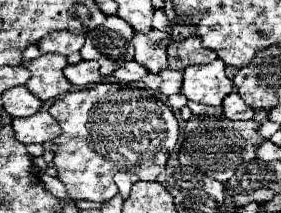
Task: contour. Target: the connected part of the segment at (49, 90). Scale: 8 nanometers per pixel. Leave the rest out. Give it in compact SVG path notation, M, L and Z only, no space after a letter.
M42 54L36 60L30 60L26 68L30 70L30 80L26 88L44 100L54 100L70 90L70 82L66 82L62 70L66 66L66 58L60 54Z

